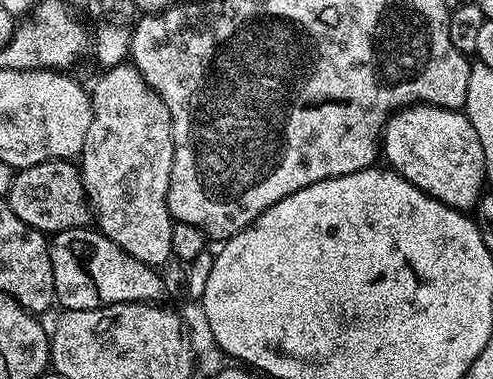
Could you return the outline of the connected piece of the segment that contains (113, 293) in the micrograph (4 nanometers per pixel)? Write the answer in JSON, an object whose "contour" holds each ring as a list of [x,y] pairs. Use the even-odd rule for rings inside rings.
{"contour":[[[75,227],[65,231],[57,231],[51,236],[48,244],[50,265],[54,269],[55,302],[61,303],[61,308],[70,311],[85,311],[102,307],[105,303],[138,303],[155,300],[155,295],[164,291],[164,279],[159,275],[157,268],[150,263],[136,259],[126,253],[114,241],[110,241],[99,231],[88,227]]]}

